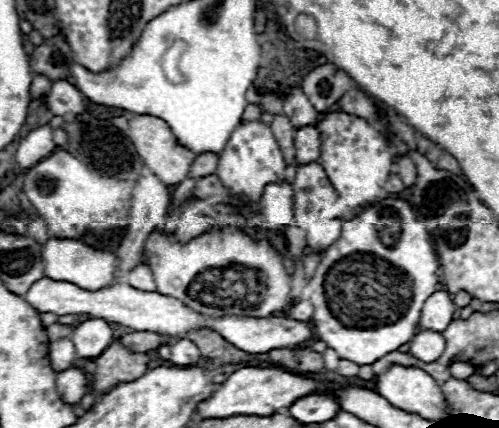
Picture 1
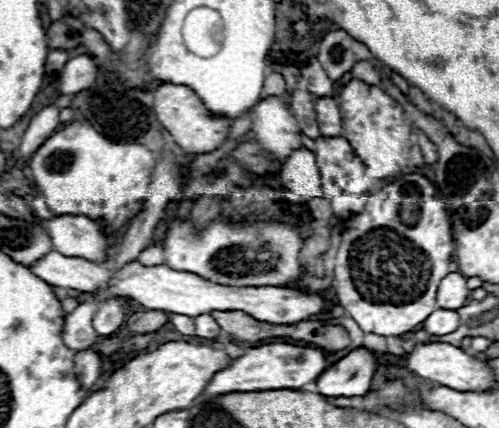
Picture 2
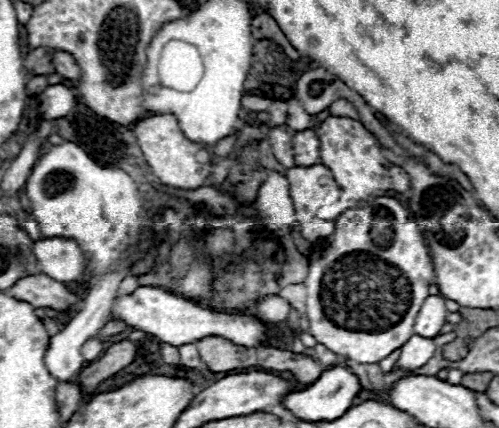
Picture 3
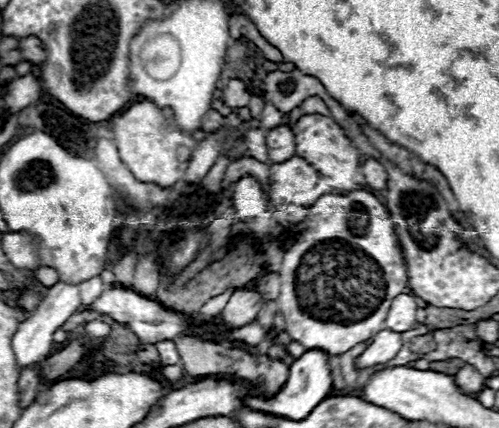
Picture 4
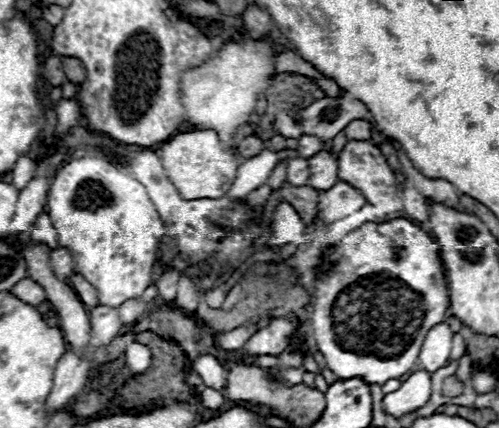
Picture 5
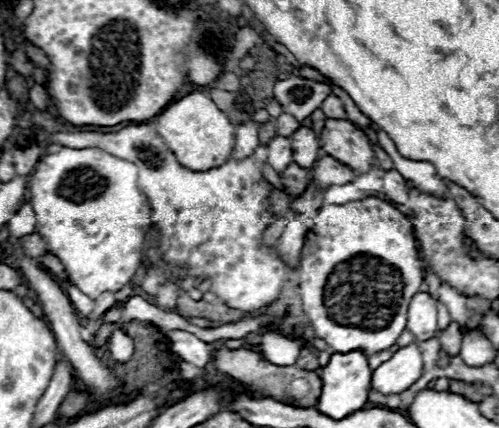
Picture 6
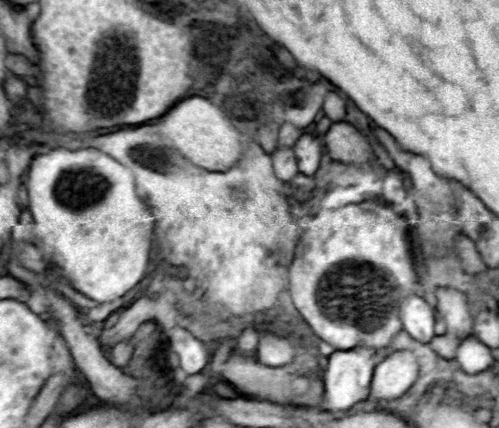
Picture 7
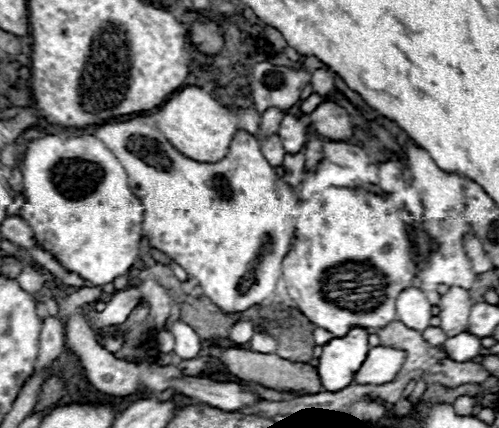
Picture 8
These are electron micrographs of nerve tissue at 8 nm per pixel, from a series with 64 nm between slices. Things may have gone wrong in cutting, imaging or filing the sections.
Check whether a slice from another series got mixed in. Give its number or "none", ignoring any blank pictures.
none

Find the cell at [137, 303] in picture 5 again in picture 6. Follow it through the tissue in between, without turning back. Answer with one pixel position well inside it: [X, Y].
[108, 301]

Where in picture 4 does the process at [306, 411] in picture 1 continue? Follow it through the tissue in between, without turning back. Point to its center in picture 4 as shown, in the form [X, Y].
[309, 383]

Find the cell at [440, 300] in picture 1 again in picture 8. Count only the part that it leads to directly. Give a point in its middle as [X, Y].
[413, 309]

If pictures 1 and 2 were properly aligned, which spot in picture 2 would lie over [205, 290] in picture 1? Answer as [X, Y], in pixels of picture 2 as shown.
[224, 265]

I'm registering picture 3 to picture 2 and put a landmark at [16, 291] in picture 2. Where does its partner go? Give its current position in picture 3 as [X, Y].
[1, 316]

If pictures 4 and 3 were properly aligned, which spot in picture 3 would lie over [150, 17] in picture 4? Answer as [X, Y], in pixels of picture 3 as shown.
[170, 29]

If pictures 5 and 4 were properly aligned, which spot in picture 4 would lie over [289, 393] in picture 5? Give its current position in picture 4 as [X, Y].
[251, 369]

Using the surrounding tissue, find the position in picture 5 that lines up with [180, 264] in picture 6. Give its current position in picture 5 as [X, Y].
[194, 272]

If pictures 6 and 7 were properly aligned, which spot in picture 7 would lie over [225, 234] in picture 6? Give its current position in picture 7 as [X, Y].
[227, 230]

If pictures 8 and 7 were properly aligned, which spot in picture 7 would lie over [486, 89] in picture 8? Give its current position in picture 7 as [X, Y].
[488, 104]

